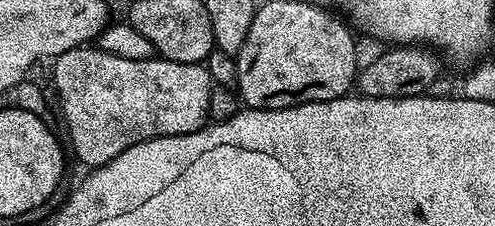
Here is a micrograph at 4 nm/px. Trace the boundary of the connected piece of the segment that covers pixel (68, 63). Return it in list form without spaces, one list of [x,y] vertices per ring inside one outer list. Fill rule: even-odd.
[[[93,45],[77,46],[53,59],[54,90],[62,105],[60,117],[68,120],[72,132],[72,154],[86,165],[97,168],[108,164],[120,152],[150,138],[191,134],[208,122],[208,96],[212,79],[202,64],[180,64],[155,56],[148,60],[124,60]]]

